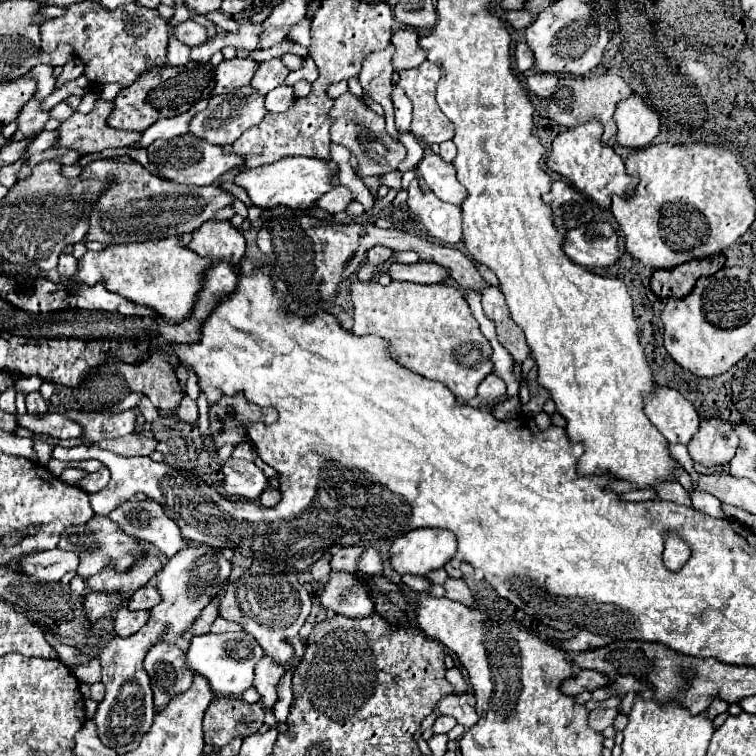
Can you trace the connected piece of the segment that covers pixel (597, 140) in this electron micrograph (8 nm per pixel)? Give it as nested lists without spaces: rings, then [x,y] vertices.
[[[589,120],[583,126],[565,130],[553,140],[551,152],[545,164],[553,172],[559,172],[561,176],[565,176],[575,190],[587,194],[599,208],[609,210],[611,196],[623,194],[623,186],[633,186],[633,178],[627,176],[621,156],[611,146],[601,142],[601,134],[603,134],[603,126],[599,120]]]

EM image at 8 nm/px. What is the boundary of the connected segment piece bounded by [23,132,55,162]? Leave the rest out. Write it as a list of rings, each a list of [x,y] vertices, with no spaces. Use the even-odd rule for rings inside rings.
[[[43,132],[43,134],[37,134],[35,140],[31,142],[31,146],[23,152],[23,162],[25,162],[29,156],[33,156],[33,154],[41,154],[43,150],[51,148],[53,142],[55,142],[55,132]]]

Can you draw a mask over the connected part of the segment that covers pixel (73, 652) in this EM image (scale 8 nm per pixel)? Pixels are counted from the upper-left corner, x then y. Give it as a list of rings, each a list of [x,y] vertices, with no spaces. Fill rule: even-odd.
[[[45,630],[45,638],[56,650],[58,654],[58,660],[60,662],[63,662],[63,664],[71,667],[75,662],[77,656],[80,654],[80,651],[75,647],[62,644],[58,641],[58,638],[47,632],[47,630]]]

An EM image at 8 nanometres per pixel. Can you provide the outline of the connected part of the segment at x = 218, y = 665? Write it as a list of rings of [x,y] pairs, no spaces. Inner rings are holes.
[[[225,632],[225,634],[203,634],[195,636],[185,652],[185,666],[207,678],[215,696],[241,696],[253,686],[253,668],[263,658],[263,648],[247,632]]]

